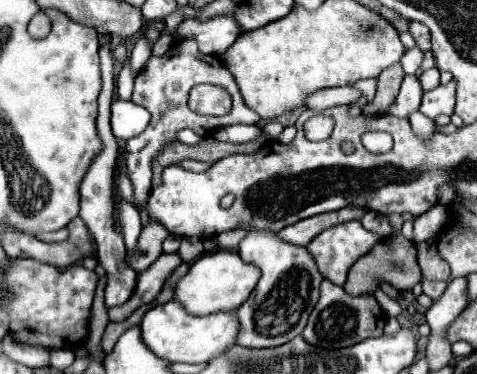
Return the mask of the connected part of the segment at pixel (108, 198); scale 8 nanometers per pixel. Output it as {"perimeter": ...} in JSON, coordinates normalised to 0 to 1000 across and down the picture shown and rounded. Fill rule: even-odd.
{"perimeter":[[[231,112],[210,118],[210,193],[214,193],[214,246],[205,262],[205,316],[201,316],[201,348],[214,374],[214,406],[205,406],[168,492],[168,583],[180,594],[189,626],[197,631],[201,647],[201,690],[205,706],[222,722],[222,770],[218,770],[218,813],[226,824],[260,813],[281,765],[285,765],[285,727],[260,706],[264,695],[264,663],[260,663],[260,631],[256,620],[243,615],[243,422],[247,422],[247,380],[231,348],[231,278],[239,257],[239,150],[235,150],[235,123]]]}

